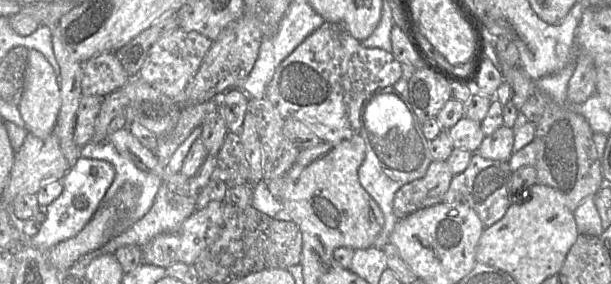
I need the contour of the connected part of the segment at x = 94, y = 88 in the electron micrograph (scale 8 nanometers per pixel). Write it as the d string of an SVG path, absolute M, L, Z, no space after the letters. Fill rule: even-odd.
M114 52L102 53L82 62L81 93L104 98L130 79Z

